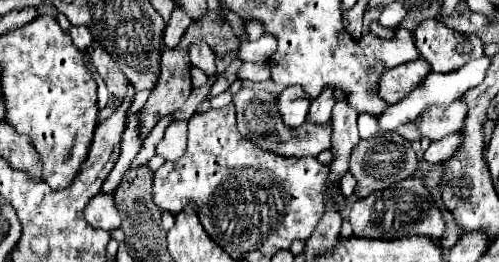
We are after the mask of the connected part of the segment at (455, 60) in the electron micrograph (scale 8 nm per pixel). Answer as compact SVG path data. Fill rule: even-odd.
M427 19L413 31L419 53L431 63L435 73L451 73L483 55L477 35L465 35L445 27L439 19Z

